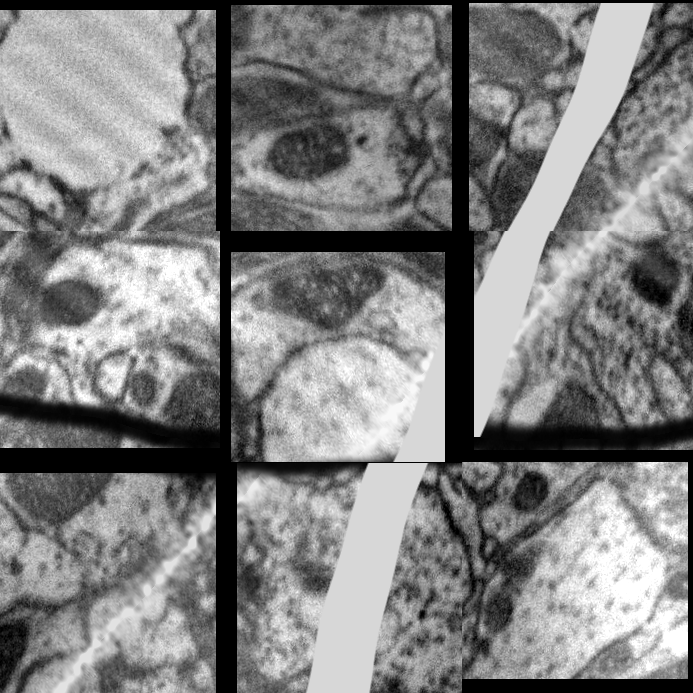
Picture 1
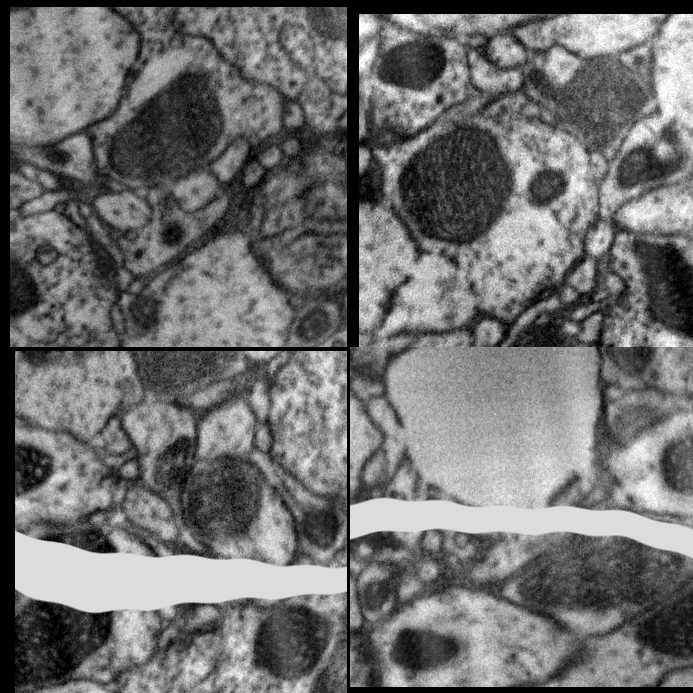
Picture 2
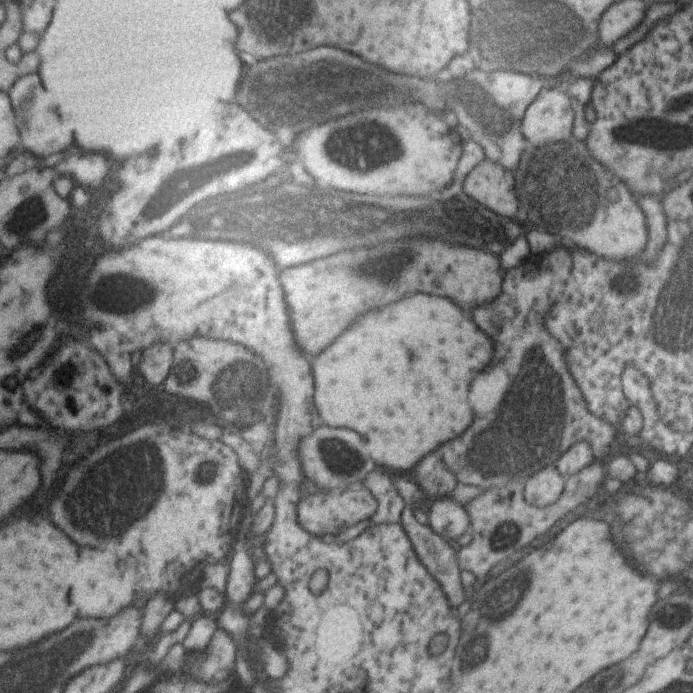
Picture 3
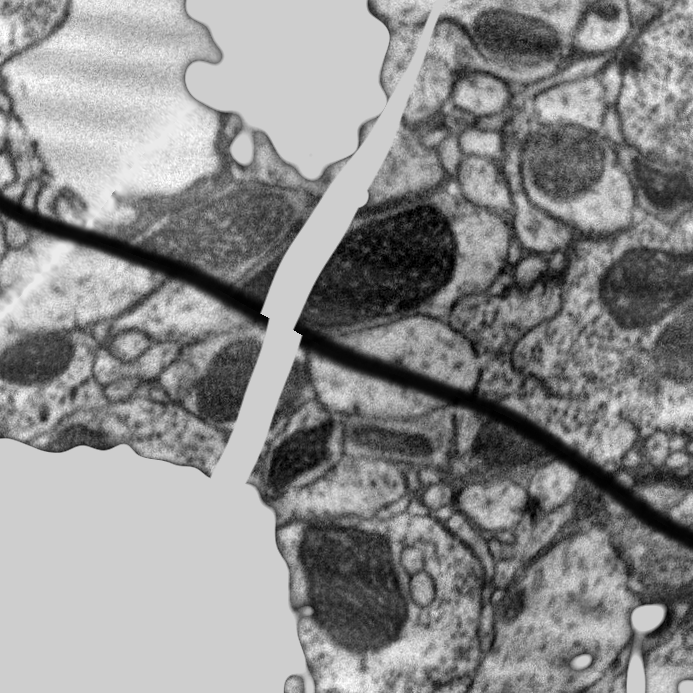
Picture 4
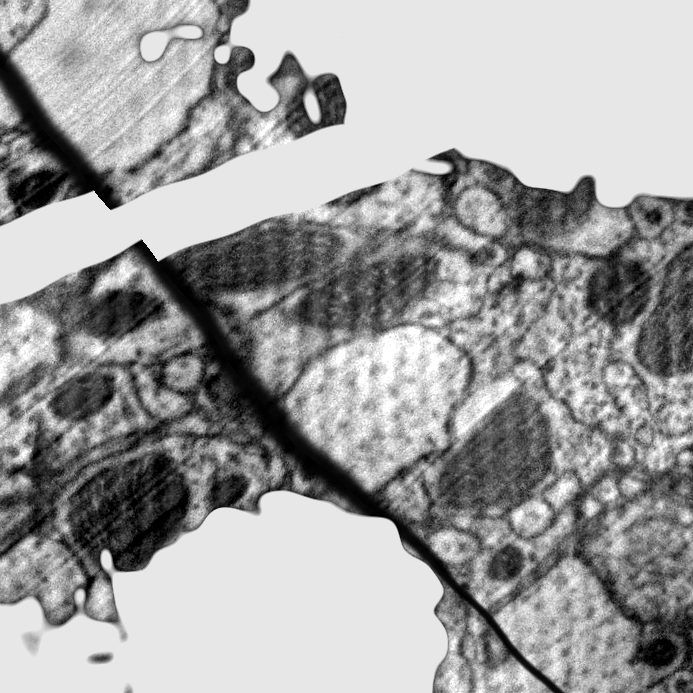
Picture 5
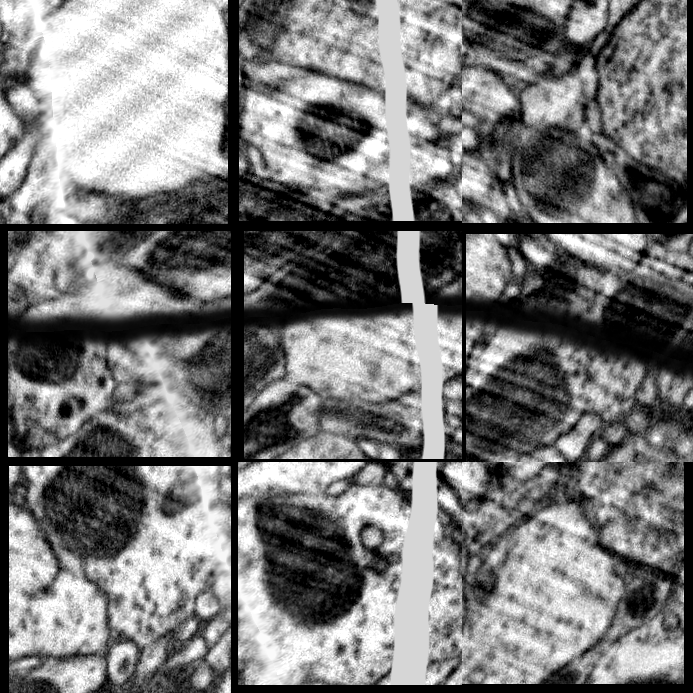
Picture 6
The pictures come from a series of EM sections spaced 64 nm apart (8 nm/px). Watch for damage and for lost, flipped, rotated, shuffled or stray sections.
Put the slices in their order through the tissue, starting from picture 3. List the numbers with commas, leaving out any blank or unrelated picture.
3, 1, 5, 2, 6, 4

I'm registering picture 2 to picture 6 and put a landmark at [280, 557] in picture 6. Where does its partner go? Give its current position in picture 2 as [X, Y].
[655, 286]

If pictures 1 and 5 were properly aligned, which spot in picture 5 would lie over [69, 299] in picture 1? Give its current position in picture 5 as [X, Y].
[138, 304]

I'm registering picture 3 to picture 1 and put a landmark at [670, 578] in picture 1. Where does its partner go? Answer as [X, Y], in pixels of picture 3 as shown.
[650, 613]

